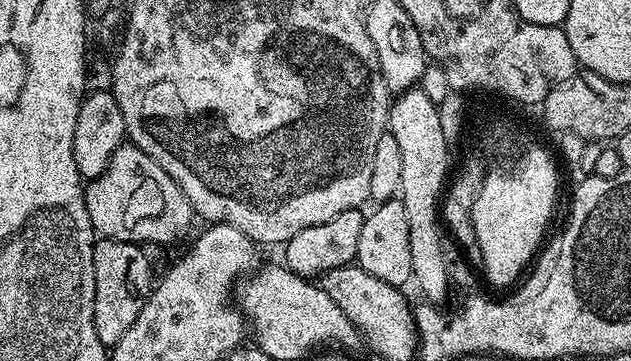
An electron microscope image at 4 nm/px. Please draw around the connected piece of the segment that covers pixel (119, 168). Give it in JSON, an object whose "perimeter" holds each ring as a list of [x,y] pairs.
{"perimeter":[[[131,141],[115,149],[107,169],[103,169],[98,179],[88,180],[85,208],[93,230],[100,238],[138,245],[188,240],[195,220],[193,206],[183,189],[179,189],[172,177]]]}

